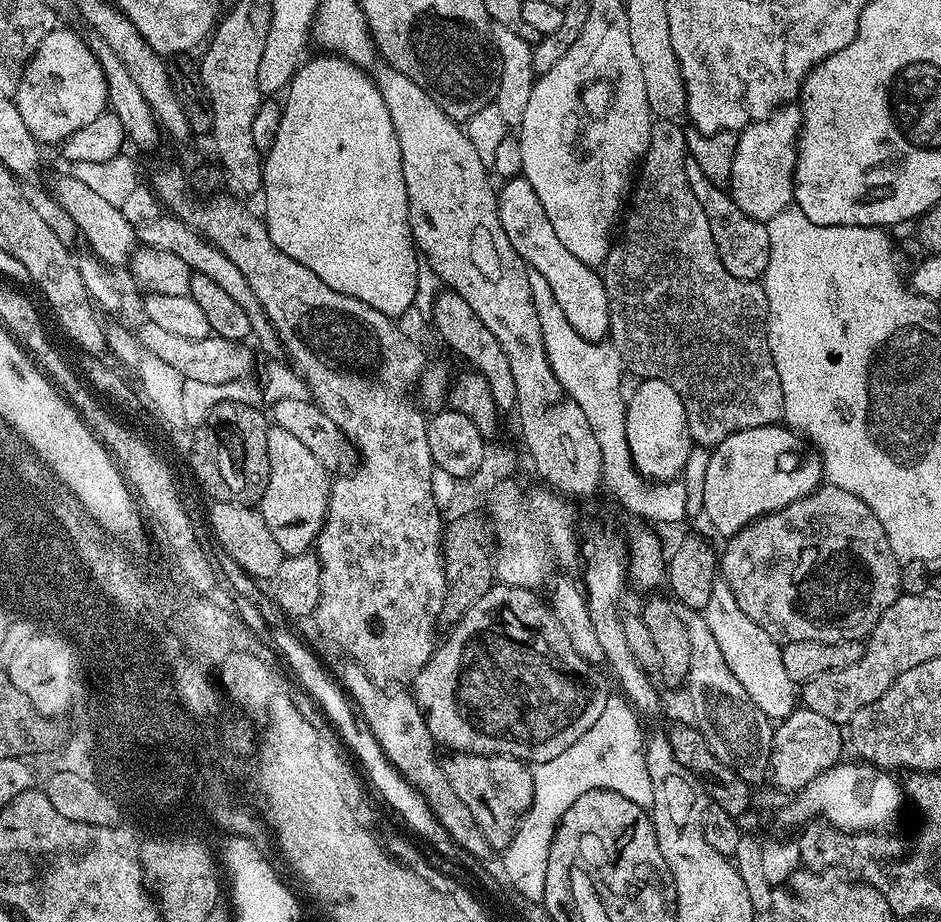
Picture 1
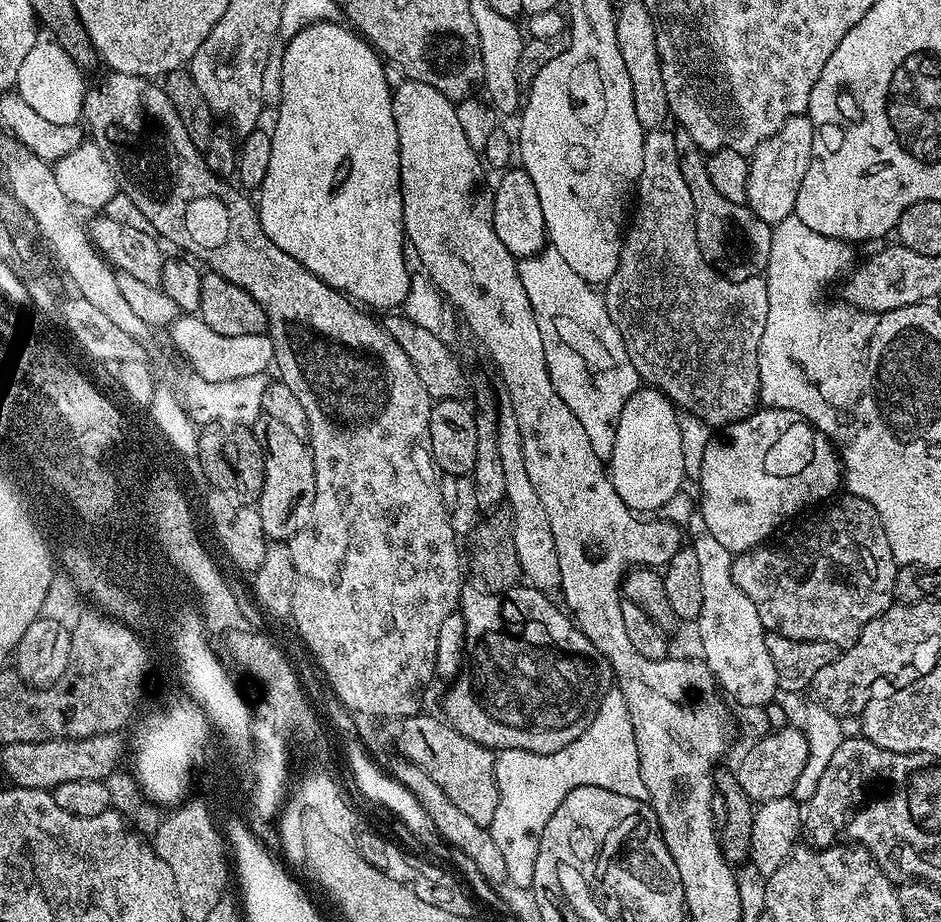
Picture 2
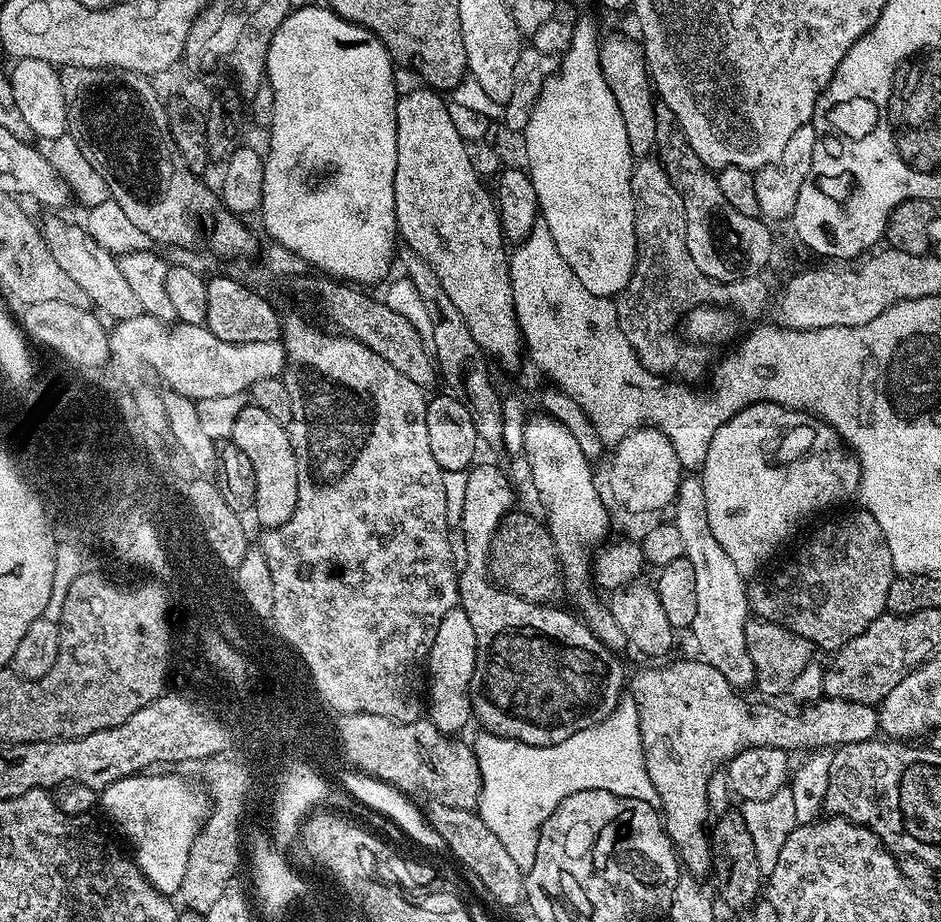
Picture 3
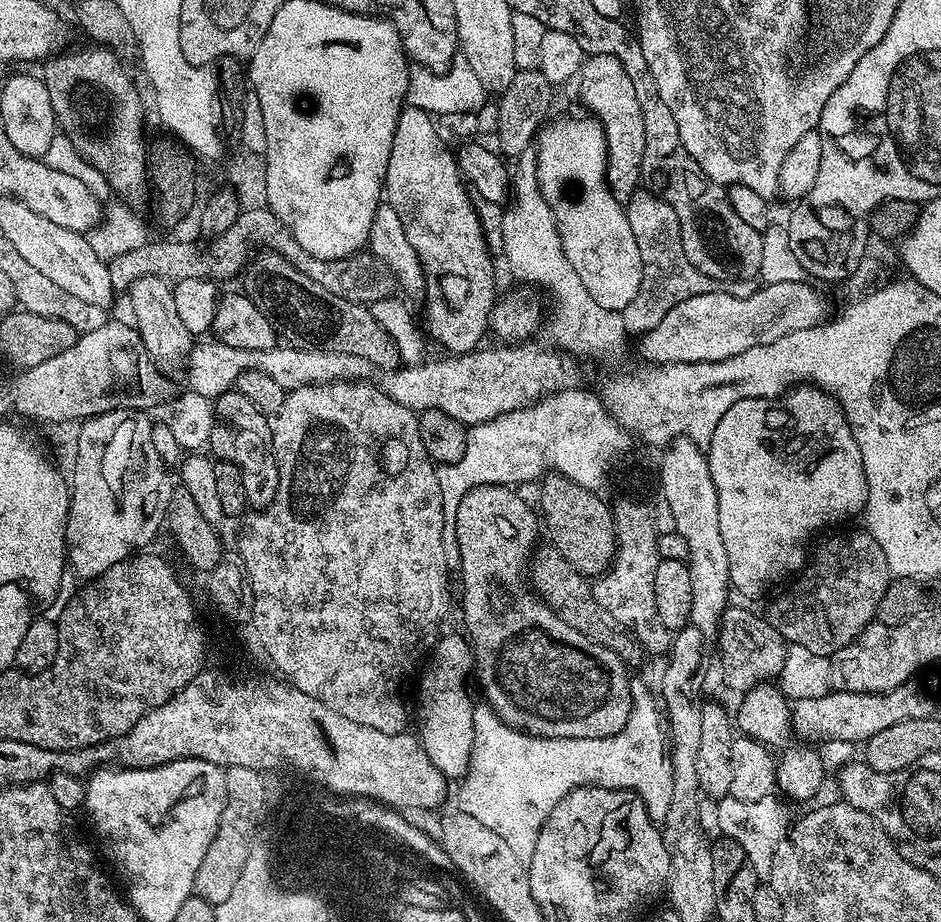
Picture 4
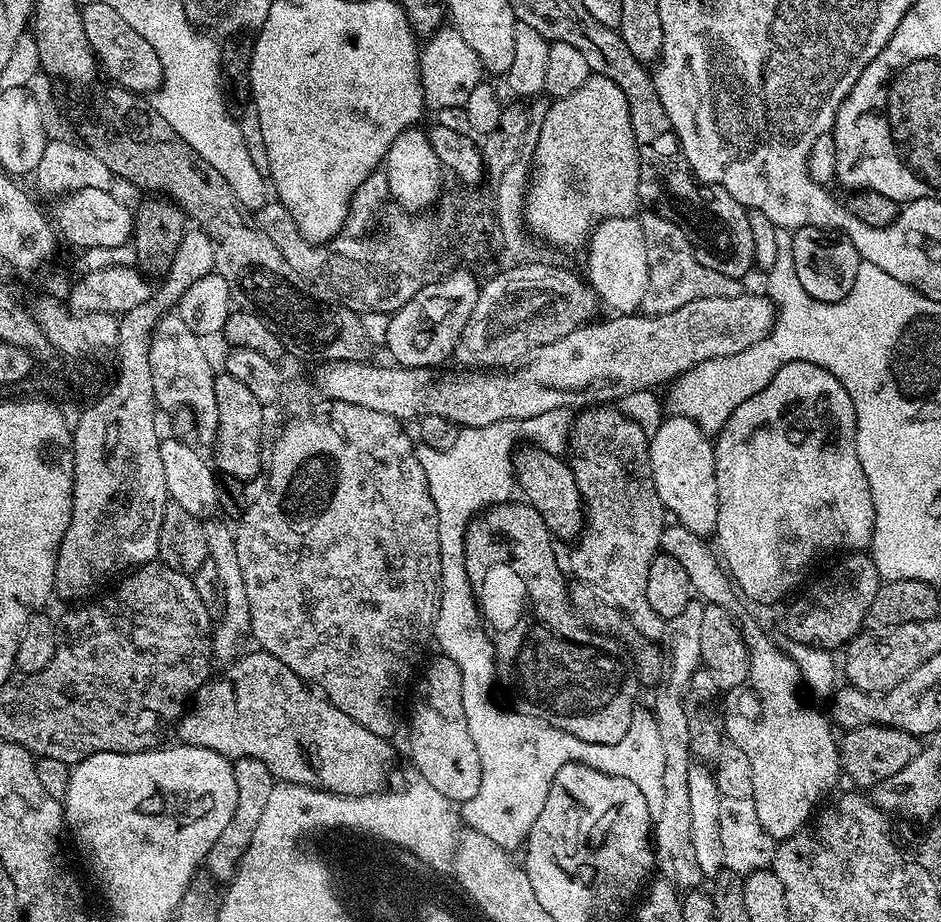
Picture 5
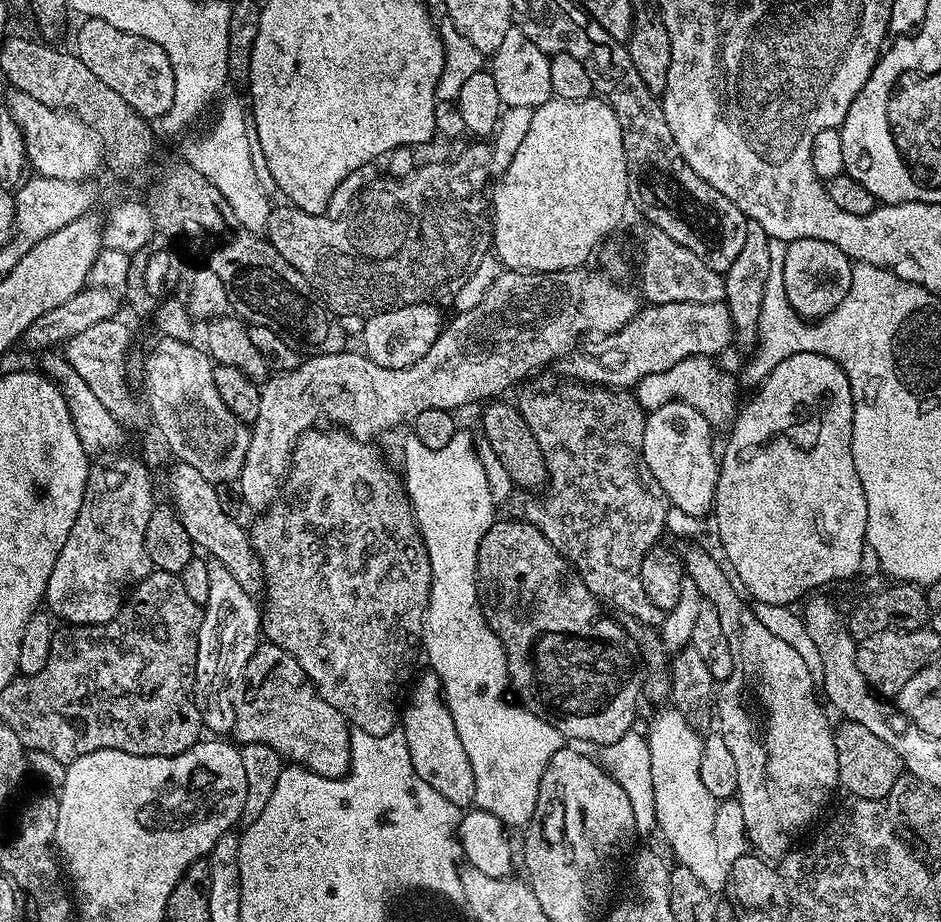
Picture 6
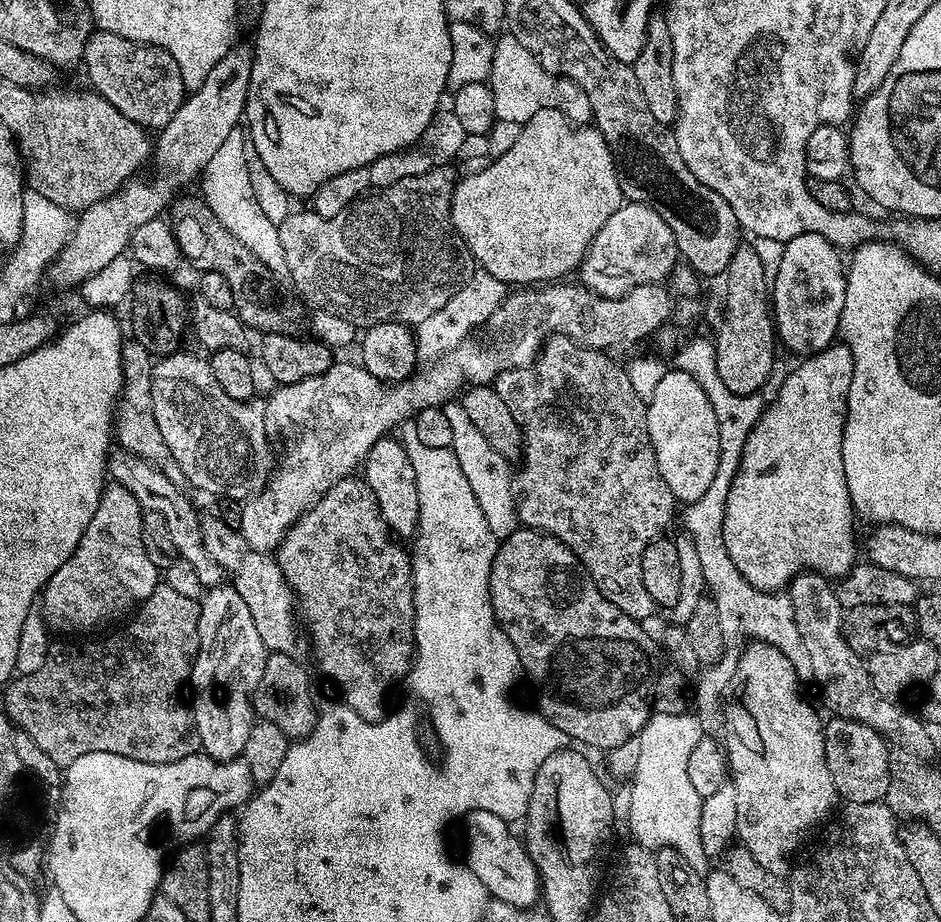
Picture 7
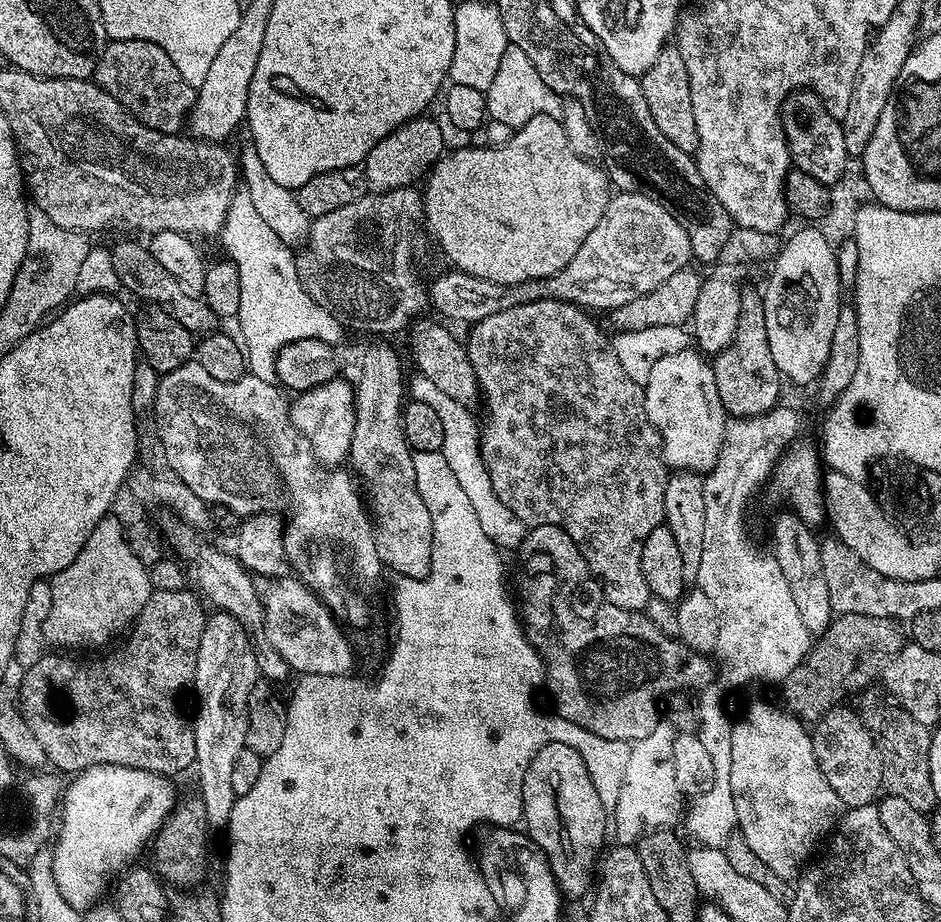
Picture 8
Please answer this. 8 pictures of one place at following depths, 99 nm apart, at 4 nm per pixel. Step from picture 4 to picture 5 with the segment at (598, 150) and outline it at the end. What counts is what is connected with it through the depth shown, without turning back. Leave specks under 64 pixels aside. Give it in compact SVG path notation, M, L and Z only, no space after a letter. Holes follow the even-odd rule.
M631 216L601 220L592 230L586 245L588 272L586 279L596 291L597 301L616 314L632 314L646 298L648 267L646 266L646 238L642 238L639 219Z

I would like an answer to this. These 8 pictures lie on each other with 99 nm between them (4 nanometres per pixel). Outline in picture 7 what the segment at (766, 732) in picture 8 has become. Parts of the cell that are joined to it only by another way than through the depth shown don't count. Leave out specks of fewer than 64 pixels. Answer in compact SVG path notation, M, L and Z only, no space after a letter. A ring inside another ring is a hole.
M754 640L747 643L741 649L737 660L735 661L731 675L729 676L724 691L724 722L722 725L722 733L724 732L724 749L725 756L728 759L730 783L735 787L735 801L737 803L736 833L739 843L746 848L750 854L754 855L759 863L766 870L769 870L775 876L785 877L792 868L794 854L799 850L804 842L804 838L809 834L810 830L818 825L830 812L832 806L838 802L836 787L833 779L829 776L829 766L825 760L825 740L823 719L820 720L817 712L808 704L807 700L799 693L800 684L798 682L798 674L787 653L781 651L780 648L770 646L769 643L762 643Z

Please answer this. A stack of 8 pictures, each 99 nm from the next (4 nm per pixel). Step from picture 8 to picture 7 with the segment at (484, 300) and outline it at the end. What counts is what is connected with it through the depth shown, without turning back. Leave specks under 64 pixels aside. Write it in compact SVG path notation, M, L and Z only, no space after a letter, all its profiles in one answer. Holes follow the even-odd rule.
M625 202L606 218L606 226L602 226L592 239L580 263L578 280L583 287L600 296L625 296L643 284L667 281L677 264L674 234L670 234L670 226L662 222L662 214L655 212L651 204Z

